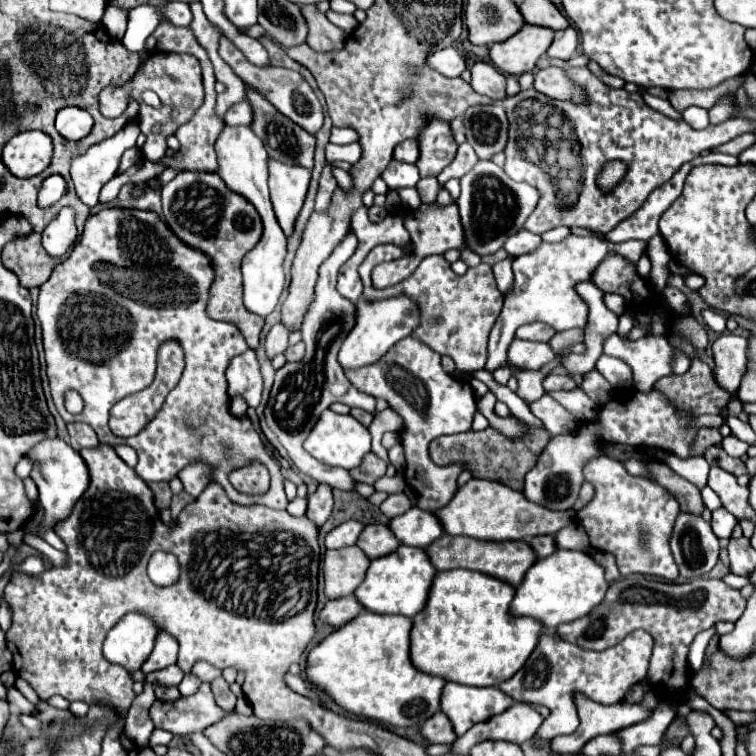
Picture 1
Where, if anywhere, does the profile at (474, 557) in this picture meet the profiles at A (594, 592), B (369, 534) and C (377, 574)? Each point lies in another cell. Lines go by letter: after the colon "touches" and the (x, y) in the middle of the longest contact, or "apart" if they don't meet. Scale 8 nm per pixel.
A: touches (526, 572)
B: apart
C: touches (430, 560)

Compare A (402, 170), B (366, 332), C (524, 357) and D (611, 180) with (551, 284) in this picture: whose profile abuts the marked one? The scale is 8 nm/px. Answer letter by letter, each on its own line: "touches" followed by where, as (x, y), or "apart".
A: apart
B: apart
C: touches (507, 352)
D: apart

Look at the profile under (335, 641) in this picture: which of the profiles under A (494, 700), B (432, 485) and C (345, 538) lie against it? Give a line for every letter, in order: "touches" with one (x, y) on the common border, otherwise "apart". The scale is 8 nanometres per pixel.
A: touches (441, 695)
B: apart
C: apart

